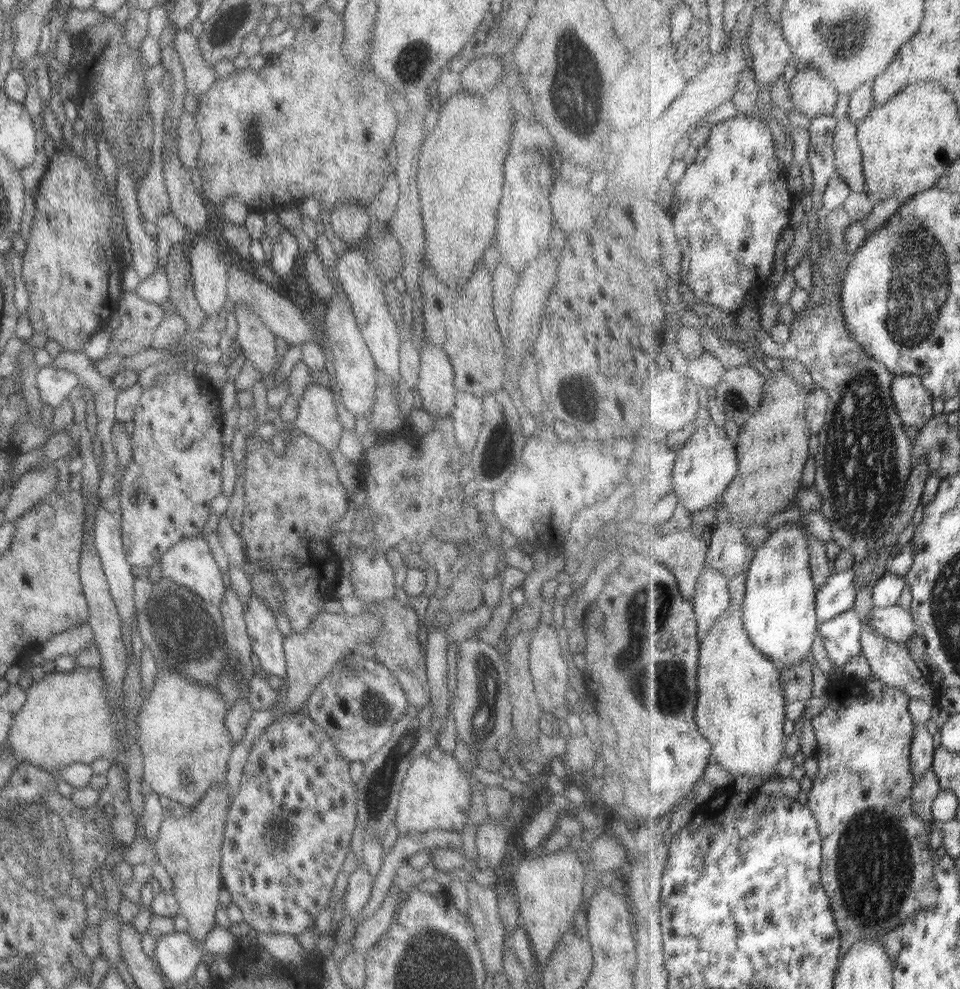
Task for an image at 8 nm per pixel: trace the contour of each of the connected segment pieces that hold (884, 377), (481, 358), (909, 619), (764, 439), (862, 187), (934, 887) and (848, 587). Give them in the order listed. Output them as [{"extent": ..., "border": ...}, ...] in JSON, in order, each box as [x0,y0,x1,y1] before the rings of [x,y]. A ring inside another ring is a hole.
[{"extent":[783,209,914,572],"border":[[[844,209],[826,215],[828,222],[828,236],[826,246],[821,247],[821,264],[819,270],[823,276],[824,288],[823,300],[820,307],[814,311],[802,309],[797,315],[799,320],[793,320],[790,329],[790,339],[783,345],[784,356],[803,365],[813,378],[814,383],[823,388],[830,397],[829,419],[818,434],[819,444],[816,454],[817,475],[814,485],[824,503],[821,510],[831,522],[833,540],[837,541],[842,548],[850,548],[855,556],[855,572],[859,572],[864,558],[872,551],[872,548],[890,531],[898,515],[900,506],[905,498],[905,489],[909,474],[912,474],[914,442],[911,442],[905,434],[905,425],[895,409],[895,399],[891,397],[891,384],[895,374],[885,369],[885,365],[875,361],[867,348],[857,342],[855,336],[849,333],[845,317],[842,311],[842,277],[839,277],[841,258],[846,252],[846,232],[852,223]]]},{"extent":[419,259,504,399],"border":[[[422,259],[419,288],[422,294],[423,338],[429,345],[439,346],[453,372],[452,385],[456,392],[481,399],[503,384],[504,346],[491,306],[491,276],[481,262],[473,269],[471,278],[460,288],[449,288],[435,278]]]},{"extent":[868,605,915,644],"border":[[[897,605],[877,607],[868,614],[868,624],[877,634],[901,644],[907,644],[915,632],[915,621],[911,608],[903,610]]]},{"extent":[722,368,811,524],"border":[[[782,368],[765,382],[763,403],[741,427],[736,449],[740,452],[739,472],[722,494],[722,502],[738,522],[733,524],[765,524],[771,514],[786,511],[796,500],[805,466],[810,460],[811,429],[806,414],[811,392],[795,383],[793,376]]]},{"extent":[833,116,867,192],"border":[[[848,116],[838,124],[834,134],[833,164],[836,172],[851,187],[852,192],[867,192],[866,178],[863,170],[863,153],[858,141],[858,124]]]},{"extent":[806,674,940,956],"border":[[[874,674],[865,680],[861,680],[861,682],[859,680],[847,682],[845,688],[849,688],[853,692],[861,692],[861,696],[859,696],[861,700],[859,702],[839,704],[839,708],[835,708],[835,702],[833,702],[831,708],[825,708],[825,717],[827,713],[831,713],[831,728],[827,728],[827,720],[825,720],[825,728],[821,730],[821,717],[823,717],[821,713],[811,719],[811,725],[818,743],[813,755],[813,758],[818,763],[818,770],[812,780],[812,787],[807,793],[808,801],[806,804],[813,812],[813,815],[817,816],[819,831],[821,836],[823,836],[823,858],[825,861],[822,863],[822,884],[831,899],[831,908],[834,910],[836,923],[841,932],[841,956],[846,956],[857,943],[875,941],[875,939],[885,940],[886,935],[891,933],[891,930],[901,928],[910,918],[915,918],[922,910],[938,908],[940,905],[940,888],[937,880],[935,880],[935,867],[937,867],[939,861],[937,861],[937,856],[935,856],[935,850],[929,846],[929,840],[931,840],[929,838],[930,832],[937,824],[933,824],[933,820],[927,821],[919,818],[919,814],[913,812],[913,802],[911,802],[917,778],[912,771],[910,752],[914,741],[914,730],[917,725],[913,723],[913,718],[911,718],[911,714],[907,710],[910,696],[896,686],[881,682]],[[841,728],[845,728],[845,734],[839,734]]]},{"extent":[816,568,857,623],"border":[[[853,568],[832,572],[816,593],[818,621],[826,623],[854,609],[857,594]]]}]

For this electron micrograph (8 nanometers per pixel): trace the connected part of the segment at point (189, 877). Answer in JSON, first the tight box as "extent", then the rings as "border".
{"extent":[152,782,228,943],"border":[[[226,782],[212,786],[195,807],[181,813],[177,819],[163,820],[152,842],[158,865],[165,869],[173,883],[171,894],[187,922],[185,931],[197,943],[201,943],[210,928],[216,925],[213,914],[219,908],[217,895],[222,888],[220,847],[228,810],[227,800]]]}

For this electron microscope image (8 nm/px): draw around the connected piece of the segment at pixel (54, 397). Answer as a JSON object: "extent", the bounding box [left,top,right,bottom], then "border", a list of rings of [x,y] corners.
{"extent":[35,365,79,410],"border":[[[51,365],[38,368],[35,382],[41,405],[47,405],[52,410],[67,399],[72,389],[79,387],[75,375]]]}

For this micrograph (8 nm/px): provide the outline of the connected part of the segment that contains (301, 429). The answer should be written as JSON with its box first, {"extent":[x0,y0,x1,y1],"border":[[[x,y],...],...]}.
{"extent":[293,383,342,452],"border":[[[309,383],[298,400],[297,417],[293,422],[295,433],[303,433],[316,444],[331,452],[342,436],[341,423],[328,387]]]}

